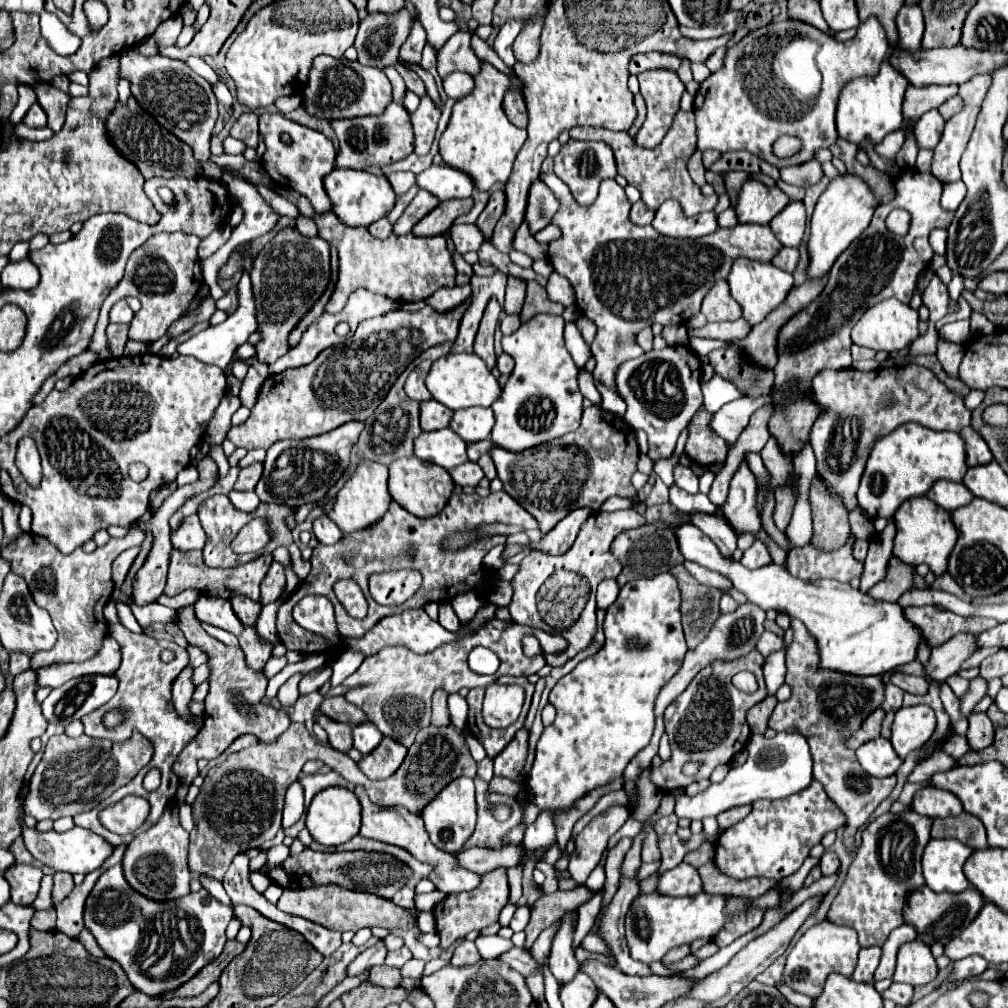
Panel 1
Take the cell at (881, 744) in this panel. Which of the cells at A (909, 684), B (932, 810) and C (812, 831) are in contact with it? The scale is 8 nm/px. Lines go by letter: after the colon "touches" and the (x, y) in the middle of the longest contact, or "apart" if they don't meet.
A: apart
B: apart
C: apart

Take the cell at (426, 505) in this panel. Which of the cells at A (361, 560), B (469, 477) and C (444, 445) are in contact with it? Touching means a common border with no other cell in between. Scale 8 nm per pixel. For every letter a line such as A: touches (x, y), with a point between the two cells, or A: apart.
A: touches (421, 517)
B: touches (451, 477)
C: touches (430, 462)

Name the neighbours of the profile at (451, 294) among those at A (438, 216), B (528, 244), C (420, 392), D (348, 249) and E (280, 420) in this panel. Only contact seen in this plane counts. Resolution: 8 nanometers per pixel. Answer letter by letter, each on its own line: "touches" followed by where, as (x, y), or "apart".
A: apart
B: apart
C: apart
D: touches (438, 289)
E: touches (448, 309)

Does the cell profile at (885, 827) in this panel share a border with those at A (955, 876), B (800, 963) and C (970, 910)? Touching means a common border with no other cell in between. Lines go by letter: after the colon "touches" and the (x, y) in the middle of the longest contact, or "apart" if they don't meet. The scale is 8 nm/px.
A: touches (921, 864)
B: touches (849, 927)
C: touches (905, 901)

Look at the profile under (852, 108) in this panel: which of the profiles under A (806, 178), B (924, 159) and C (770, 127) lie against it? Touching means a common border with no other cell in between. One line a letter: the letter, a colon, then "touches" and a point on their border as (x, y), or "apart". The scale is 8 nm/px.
A: apart
B: apart
C: touches (843, 88)

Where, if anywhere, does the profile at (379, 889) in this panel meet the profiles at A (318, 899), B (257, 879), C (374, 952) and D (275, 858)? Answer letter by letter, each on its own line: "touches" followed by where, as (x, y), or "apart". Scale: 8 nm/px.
A: touches (339, 887)
B: touches (266, 875)
C: apart
D: touches (278, 863)

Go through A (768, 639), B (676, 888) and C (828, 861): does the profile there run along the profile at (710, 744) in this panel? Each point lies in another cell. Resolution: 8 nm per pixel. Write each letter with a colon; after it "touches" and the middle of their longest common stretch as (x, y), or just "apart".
A: touches (759, 652)
B: apart
C: apart

